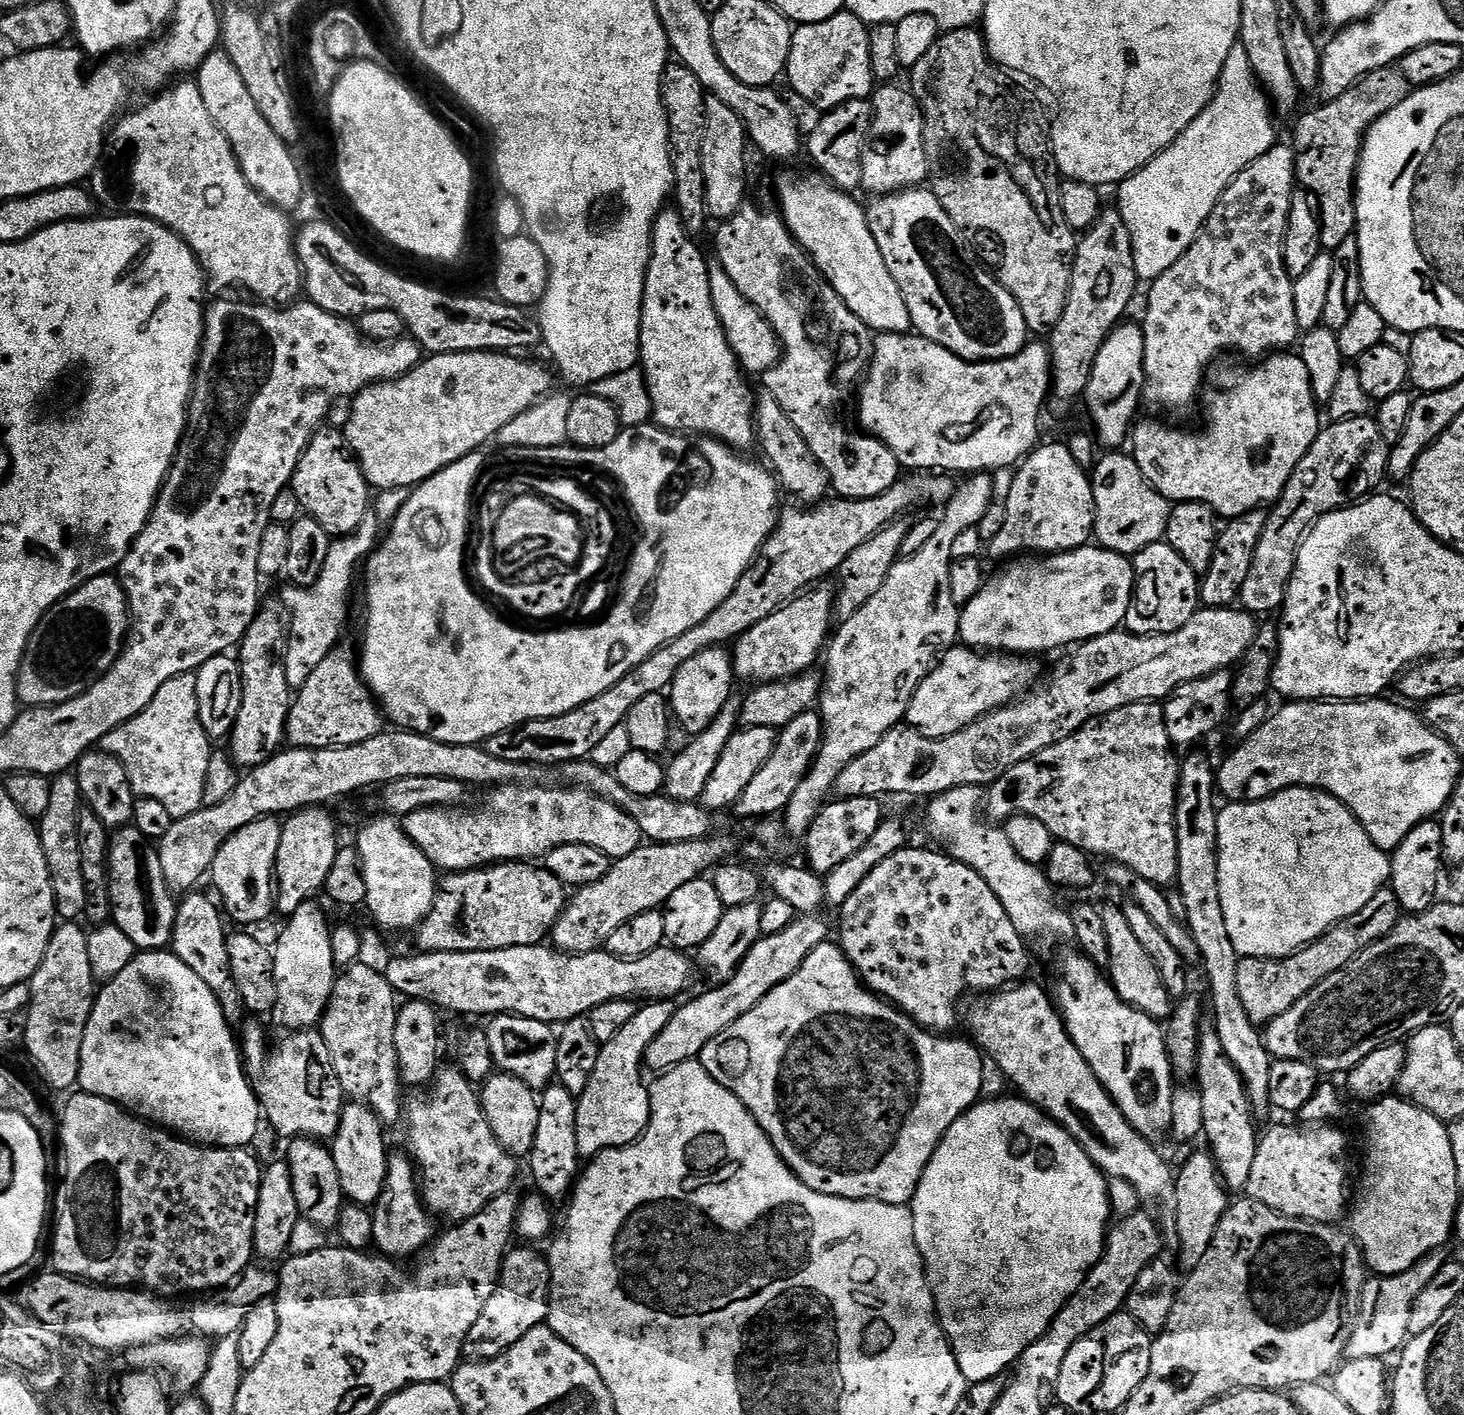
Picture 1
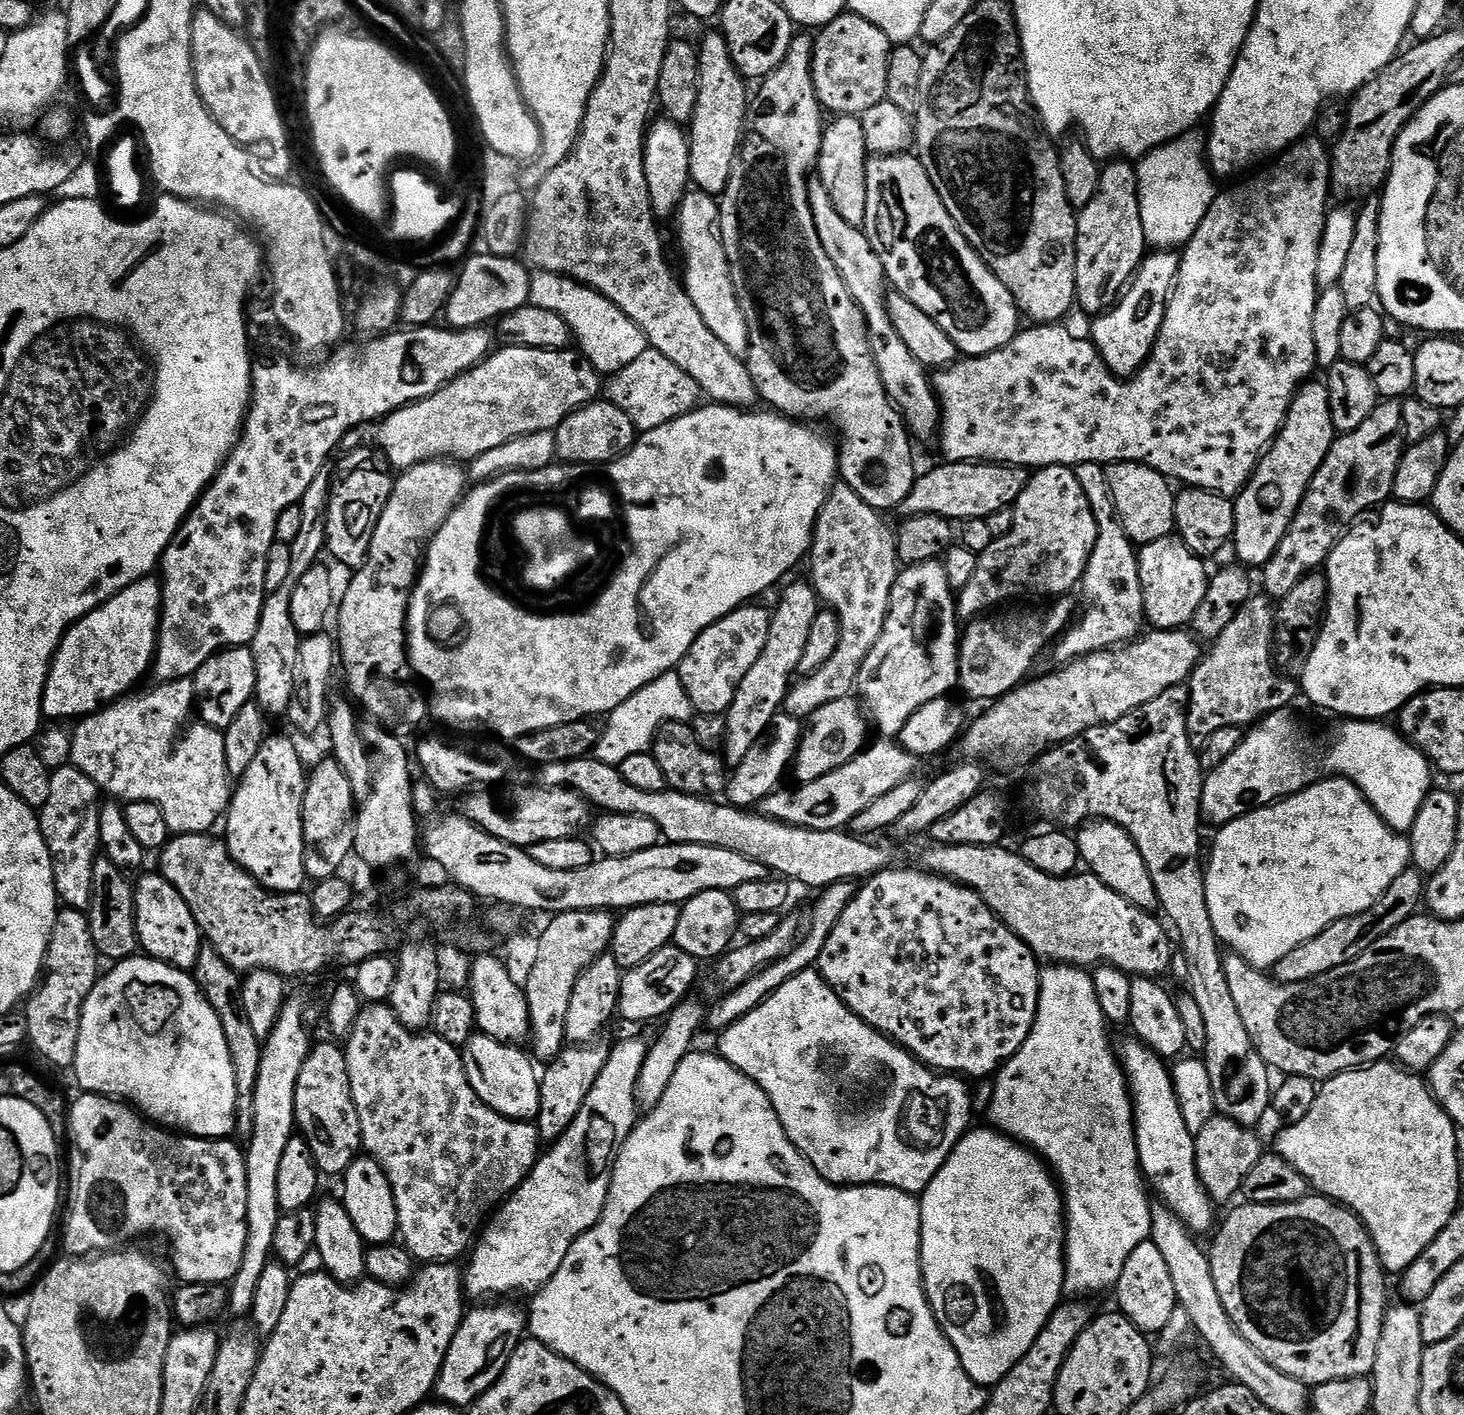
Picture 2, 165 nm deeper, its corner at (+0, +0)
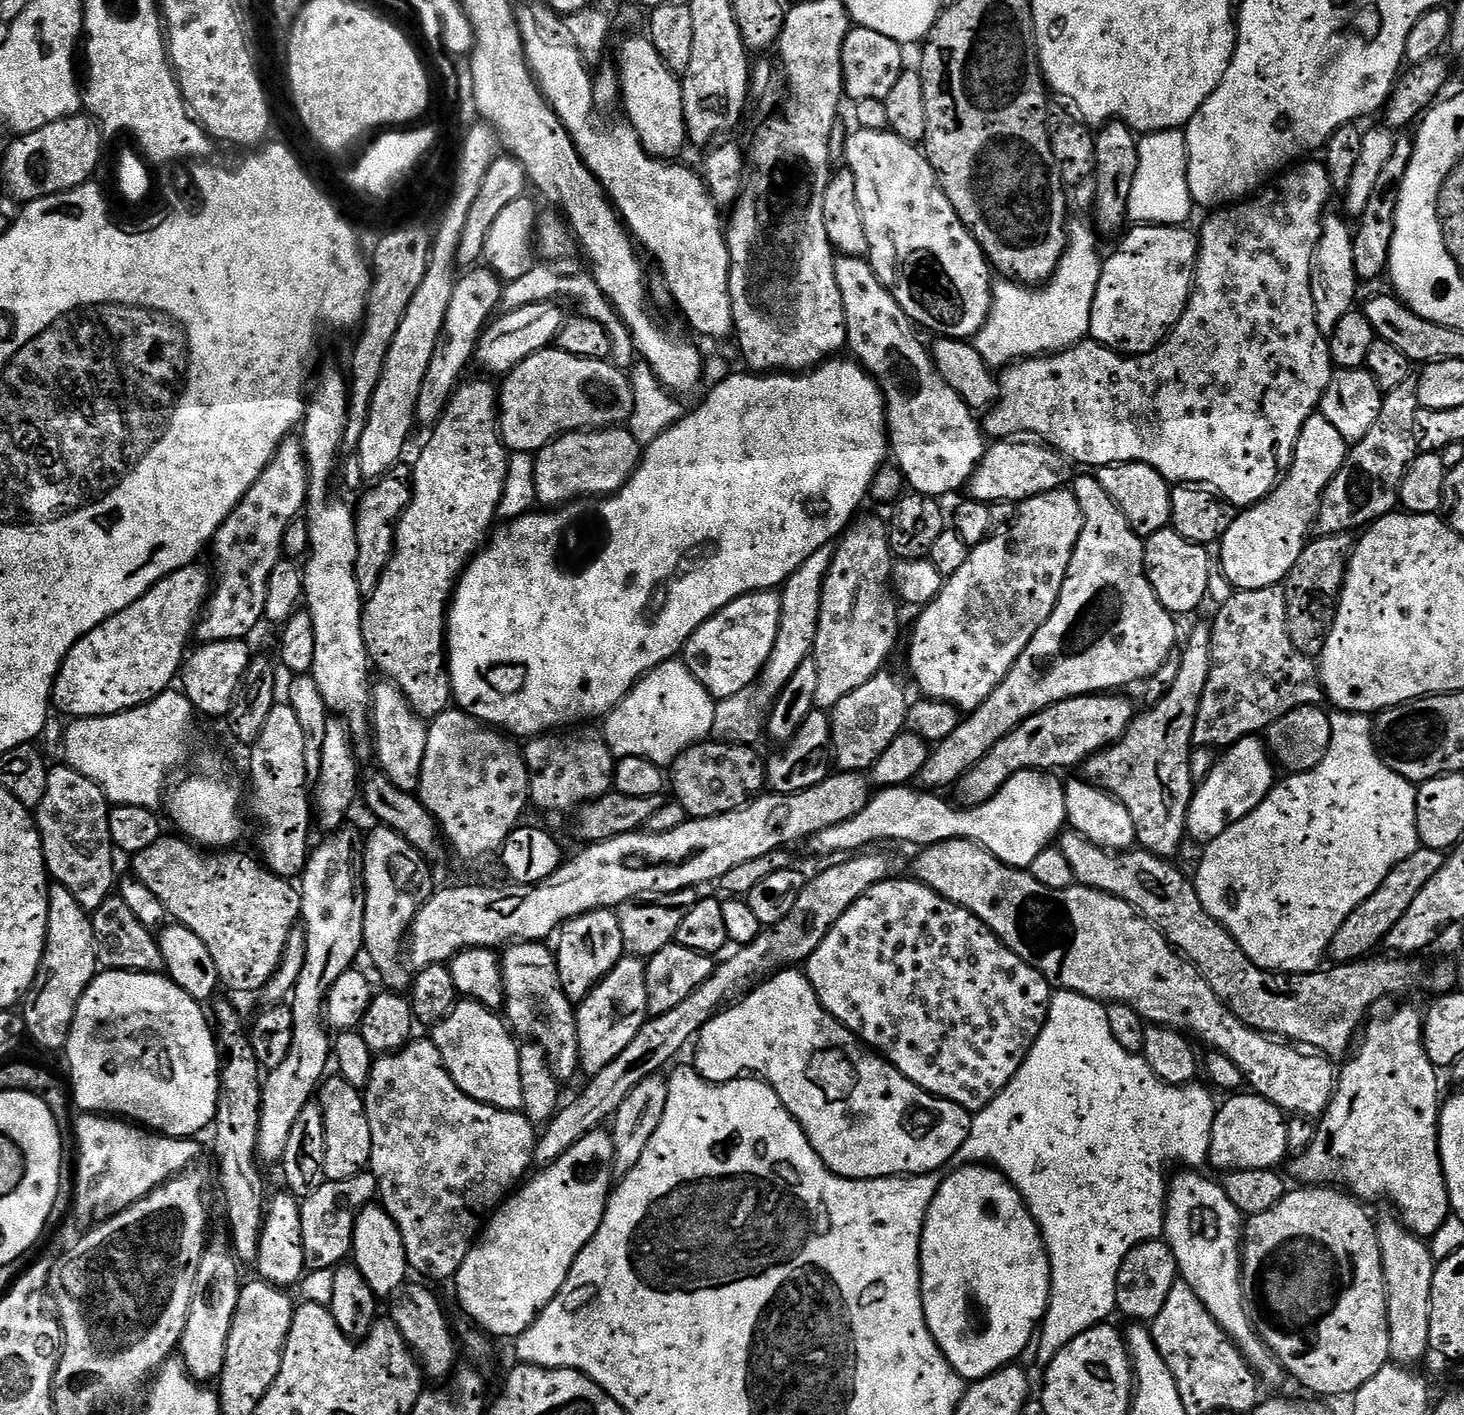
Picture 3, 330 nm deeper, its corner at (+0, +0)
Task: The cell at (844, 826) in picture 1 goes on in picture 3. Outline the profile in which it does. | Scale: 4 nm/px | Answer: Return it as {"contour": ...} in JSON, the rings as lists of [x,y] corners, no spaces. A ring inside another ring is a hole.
{"contour":[[[1077,475],[1070,484],[1070,490],[1078,498],[1078,506],[1082,506],[1084,525],[1074,546],[1055,610],[1050,618],[1046,618],[1042,630],[1030,638],[1030,646],[1022,650],[1018,662],[1014,662],[1010,674],[1002,678],[994,694],[990,694],[990,698],[986,698],[978,710],[967,713],[950,738],[940,741],[929,751],[928,761],[922,766],[918,777],[921,789],[951,789],[994,745],[1002,742],[1006,734],[1044,708],[1075,696],[1124,690],[1127,684],[1139,685],[1147,681],[1177,647],[1173,613],[1167,612],[1162,602],[1158,602],[1158,594],[1154,594],[1154,586],[1150,586],[1148,575],[1144,573],[1144,540],[1132,529],[1130,522],[1126,522],[1126,514],[1122,514],[1114,498],[1102,490],[1102,482],[1098,482],[1096,475],[1088,475]]]}

